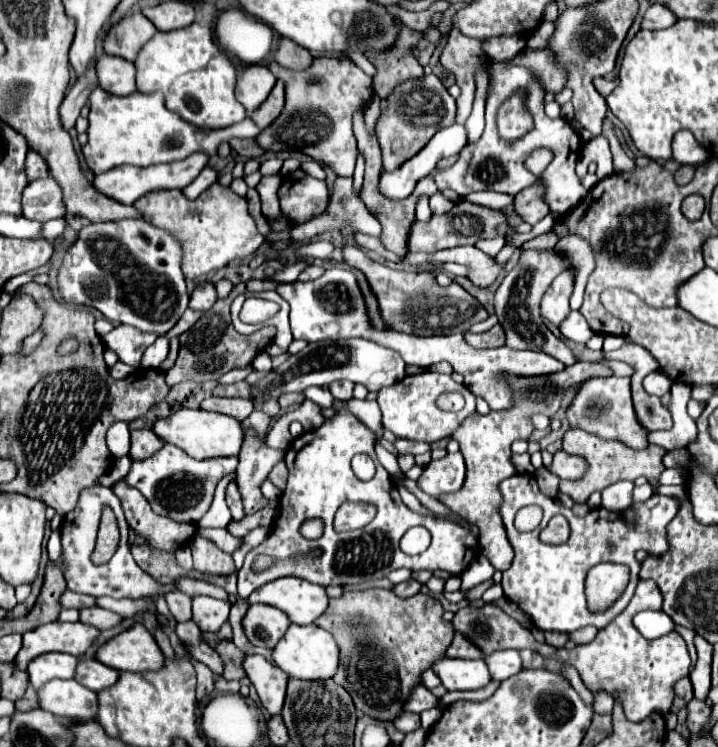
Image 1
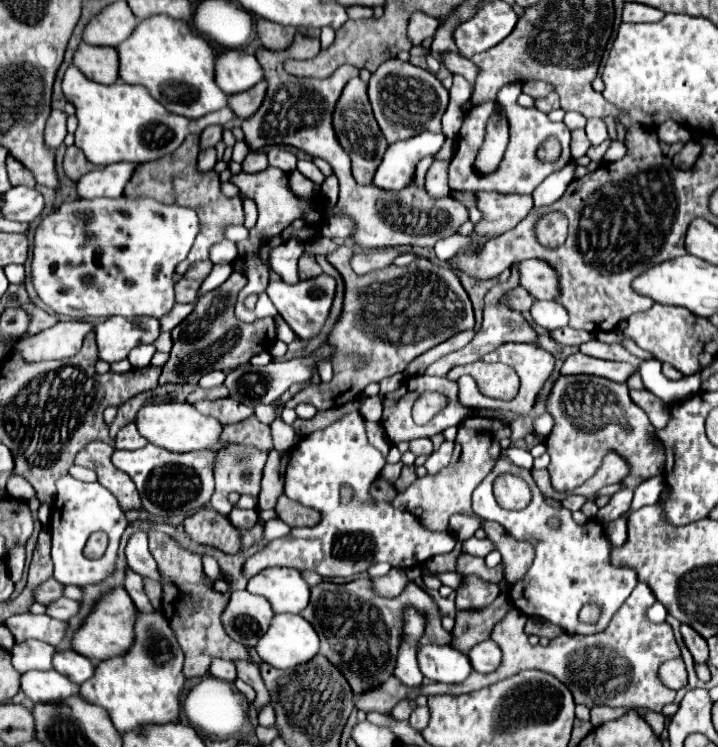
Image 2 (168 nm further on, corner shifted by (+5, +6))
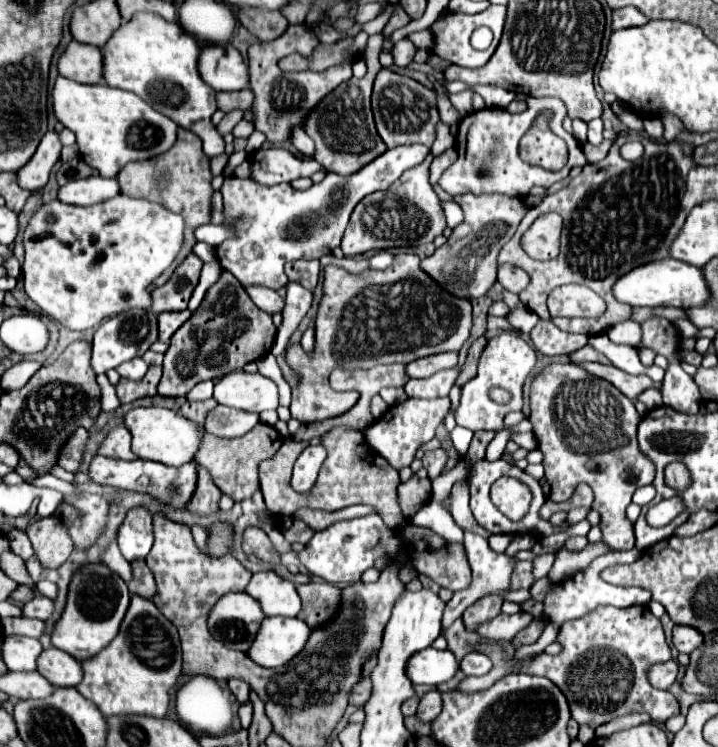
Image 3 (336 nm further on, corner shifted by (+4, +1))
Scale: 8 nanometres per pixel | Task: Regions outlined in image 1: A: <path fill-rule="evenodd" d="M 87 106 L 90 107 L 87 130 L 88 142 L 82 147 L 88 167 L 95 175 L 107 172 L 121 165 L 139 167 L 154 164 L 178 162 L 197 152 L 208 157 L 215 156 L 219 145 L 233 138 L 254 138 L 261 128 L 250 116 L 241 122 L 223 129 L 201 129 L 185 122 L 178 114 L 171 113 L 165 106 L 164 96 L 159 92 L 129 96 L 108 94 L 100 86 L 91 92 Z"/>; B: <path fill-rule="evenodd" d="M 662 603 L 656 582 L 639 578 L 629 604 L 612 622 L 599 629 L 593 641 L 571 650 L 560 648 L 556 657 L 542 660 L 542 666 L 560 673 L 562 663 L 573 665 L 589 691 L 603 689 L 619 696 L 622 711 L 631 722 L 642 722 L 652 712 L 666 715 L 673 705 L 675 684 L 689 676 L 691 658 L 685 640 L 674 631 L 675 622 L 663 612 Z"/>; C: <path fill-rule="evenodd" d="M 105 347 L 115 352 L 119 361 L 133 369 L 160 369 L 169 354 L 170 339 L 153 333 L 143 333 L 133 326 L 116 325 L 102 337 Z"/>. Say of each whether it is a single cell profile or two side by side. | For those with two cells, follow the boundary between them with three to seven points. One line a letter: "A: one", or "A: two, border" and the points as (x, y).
A: one
B: two, border (661, 609), (639, 611), (632, 618), (634, 626), (648, 638), (656, 638), (673, 631)
C: two, border (158, 336), (144, 350), (141, 357), (142, 366)

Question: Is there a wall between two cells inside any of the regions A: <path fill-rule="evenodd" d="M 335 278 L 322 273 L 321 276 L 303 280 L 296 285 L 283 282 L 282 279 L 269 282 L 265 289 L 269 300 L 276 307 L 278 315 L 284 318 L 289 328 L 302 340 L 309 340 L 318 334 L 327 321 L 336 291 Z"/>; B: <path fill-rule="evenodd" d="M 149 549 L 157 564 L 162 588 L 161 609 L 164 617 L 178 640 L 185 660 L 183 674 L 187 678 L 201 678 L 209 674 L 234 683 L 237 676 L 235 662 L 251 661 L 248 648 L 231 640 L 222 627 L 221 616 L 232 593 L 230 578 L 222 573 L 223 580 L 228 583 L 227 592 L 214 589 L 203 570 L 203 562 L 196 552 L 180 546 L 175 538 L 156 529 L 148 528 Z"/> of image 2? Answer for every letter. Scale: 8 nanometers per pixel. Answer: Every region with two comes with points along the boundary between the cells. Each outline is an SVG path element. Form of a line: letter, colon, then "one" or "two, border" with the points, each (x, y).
A: one
B: two, border (234, 662), (215, 658), (209, 665), (208, 673)

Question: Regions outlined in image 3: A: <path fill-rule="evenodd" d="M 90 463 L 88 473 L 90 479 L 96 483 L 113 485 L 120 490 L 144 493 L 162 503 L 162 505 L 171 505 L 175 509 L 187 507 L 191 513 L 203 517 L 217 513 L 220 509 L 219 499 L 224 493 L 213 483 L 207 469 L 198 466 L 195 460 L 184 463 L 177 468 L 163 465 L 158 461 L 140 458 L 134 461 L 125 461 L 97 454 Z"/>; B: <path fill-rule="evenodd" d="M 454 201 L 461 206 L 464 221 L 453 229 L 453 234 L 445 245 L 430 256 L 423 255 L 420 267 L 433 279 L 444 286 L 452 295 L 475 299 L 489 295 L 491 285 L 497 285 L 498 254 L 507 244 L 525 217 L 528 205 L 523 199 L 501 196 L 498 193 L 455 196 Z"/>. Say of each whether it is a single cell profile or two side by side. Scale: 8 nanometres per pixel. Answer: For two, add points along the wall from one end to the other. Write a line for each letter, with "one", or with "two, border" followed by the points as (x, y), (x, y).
A: two, border (198, 466), (196, 468), (196, 489), (186, 504), (187, 506)
B: one

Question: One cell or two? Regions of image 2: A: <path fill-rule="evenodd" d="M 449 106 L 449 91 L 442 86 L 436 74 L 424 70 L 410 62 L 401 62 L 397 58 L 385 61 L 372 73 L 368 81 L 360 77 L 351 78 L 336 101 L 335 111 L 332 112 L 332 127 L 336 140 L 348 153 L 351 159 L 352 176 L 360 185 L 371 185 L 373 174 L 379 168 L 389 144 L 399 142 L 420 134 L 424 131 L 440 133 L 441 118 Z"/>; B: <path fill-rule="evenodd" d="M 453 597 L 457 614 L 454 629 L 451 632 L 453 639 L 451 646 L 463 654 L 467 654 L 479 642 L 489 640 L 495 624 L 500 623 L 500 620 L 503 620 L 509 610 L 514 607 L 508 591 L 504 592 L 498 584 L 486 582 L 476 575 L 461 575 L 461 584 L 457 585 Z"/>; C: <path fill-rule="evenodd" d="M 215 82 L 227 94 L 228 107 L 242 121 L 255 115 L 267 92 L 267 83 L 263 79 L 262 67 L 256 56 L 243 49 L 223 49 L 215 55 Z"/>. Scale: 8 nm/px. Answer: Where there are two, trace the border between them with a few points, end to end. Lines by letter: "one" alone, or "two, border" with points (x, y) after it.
A: two, border (369, 82), (366, 91), (369, 104), (377, 126), (388, 144)
B: two, border (503, 592), (485, 606), (457, 611)
C: two, border (263, 79), (244, 91), (227, 95)

